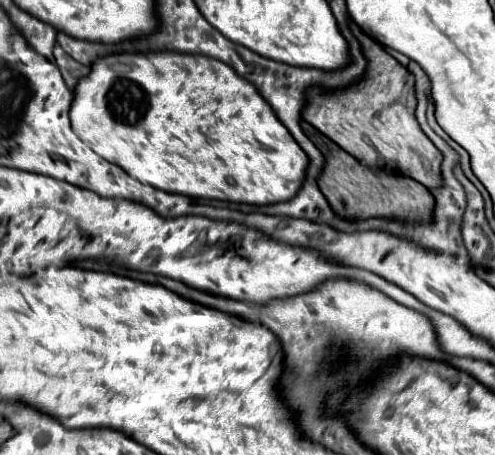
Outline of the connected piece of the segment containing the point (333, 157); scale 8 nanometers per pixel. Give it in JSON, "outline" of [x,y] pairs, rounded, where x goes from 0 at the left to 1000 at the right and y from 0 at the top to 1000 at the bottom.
{"outline":[[[606,266],[610,288],[622,305],[651,332],[655,367],[642,389],[642,415],[655,424],[667,455],[699,481],[743,481],[743,477],[796,477],[812,486],[865,486],[873,477],[877,433],[869,420],[824,393],[820,385],[792,385],[776,371],[743,371],[719,345],[675,319],[659,297],[634,288],[634,279],[618,266]]]}

